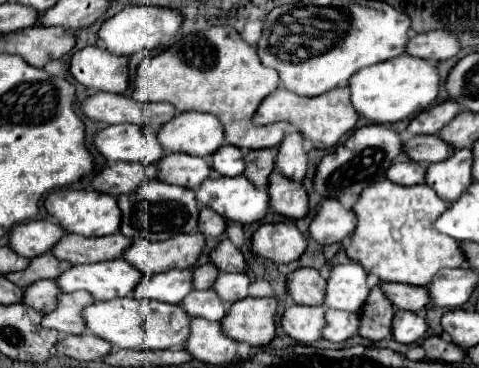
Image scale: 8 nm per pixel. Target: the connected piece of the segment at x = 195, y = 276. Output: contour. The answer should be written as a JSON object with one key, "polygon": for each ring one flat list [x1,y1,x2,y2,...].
{"polygon":[[206,263,206,265,200,265,192,271,192,287,194,289,210,289,214,279,218,277,218,269,212,265,212,263]]}

